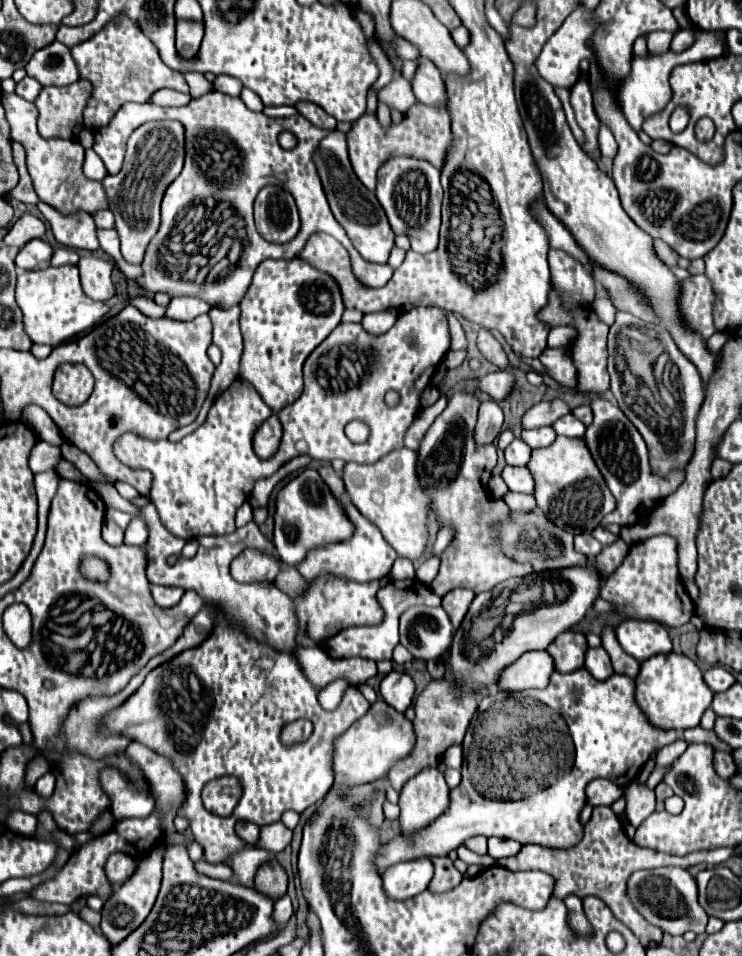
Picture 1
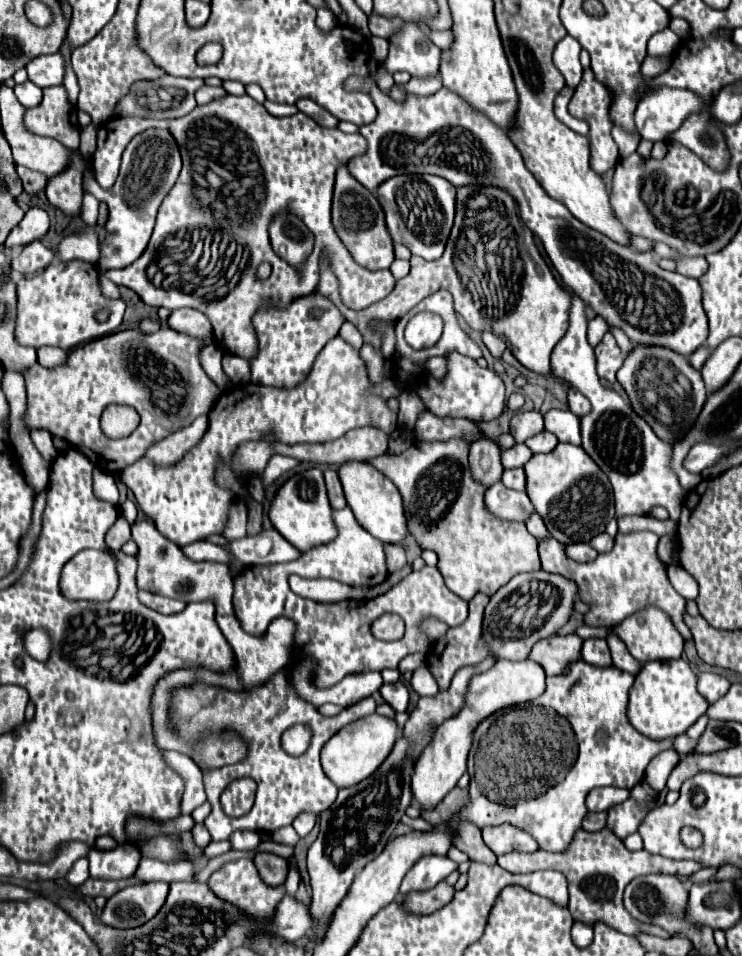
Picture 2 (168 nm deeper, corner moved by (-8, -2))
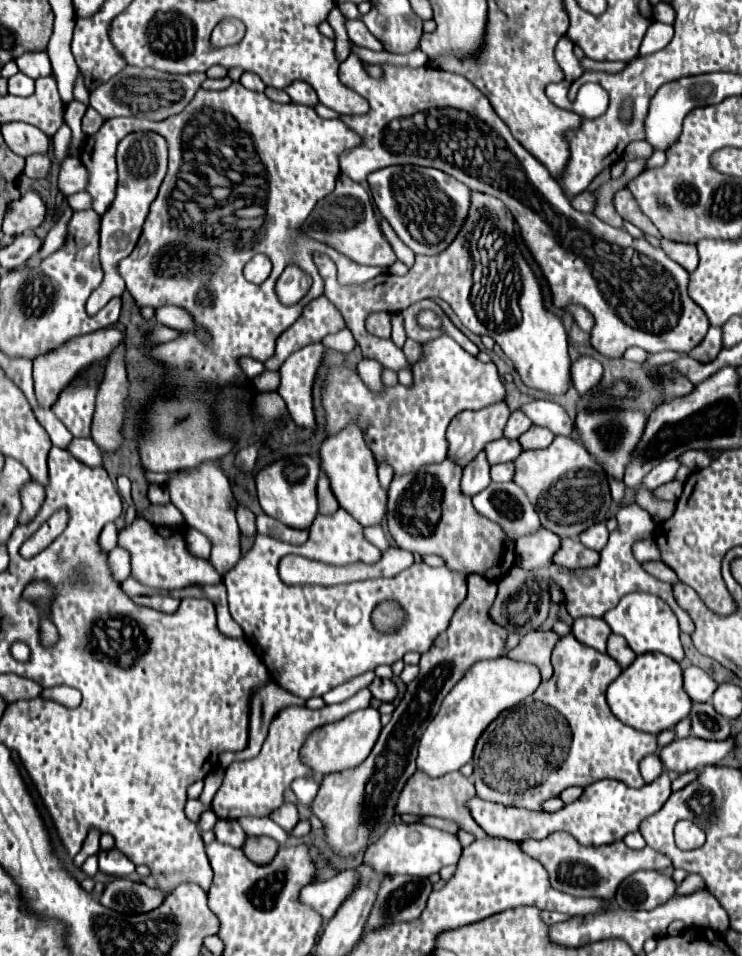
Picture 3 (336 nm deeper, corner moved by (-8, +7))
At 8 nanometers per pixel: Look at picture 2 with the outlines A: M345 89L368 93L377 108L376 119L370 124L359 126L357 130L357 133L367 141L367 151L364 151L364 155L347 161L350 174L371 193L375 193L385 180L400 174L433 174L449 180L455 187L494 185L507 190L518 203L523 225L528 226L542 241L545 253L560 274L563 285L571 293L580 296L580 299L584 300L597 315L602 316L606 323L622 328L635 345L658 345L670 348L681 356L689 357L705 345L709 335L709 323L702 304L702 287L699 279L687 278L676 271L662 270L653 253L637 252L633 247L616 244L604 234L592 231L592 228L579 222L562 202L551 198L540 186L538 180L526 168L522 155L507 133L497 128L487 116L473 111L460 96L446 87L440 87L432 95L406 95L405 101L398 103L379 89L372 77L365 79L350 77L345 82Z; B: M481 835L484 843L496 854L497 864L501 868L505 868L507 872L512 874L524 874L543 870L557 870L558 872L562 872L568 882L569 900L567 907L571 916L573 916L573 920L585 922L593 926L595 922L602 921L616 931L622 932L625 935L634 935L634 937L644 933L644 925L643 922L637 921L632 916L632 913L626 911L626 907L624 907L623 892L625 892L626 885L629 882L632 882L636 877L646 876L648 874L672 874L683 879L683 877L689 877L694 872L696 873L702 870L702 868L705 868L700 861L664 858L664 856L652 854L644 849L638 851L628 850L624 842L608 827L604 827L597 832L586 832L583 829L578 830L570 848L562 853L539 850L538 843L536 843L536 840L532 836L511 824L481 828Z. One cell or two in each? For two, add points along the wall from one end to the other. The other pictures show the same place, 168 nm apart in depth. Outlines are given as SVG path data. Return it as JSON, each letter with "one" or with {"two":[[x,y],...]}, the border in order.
{"A":"one","B":{"two":[[538,850],[531,852],[511,851],[496,856]]}}

